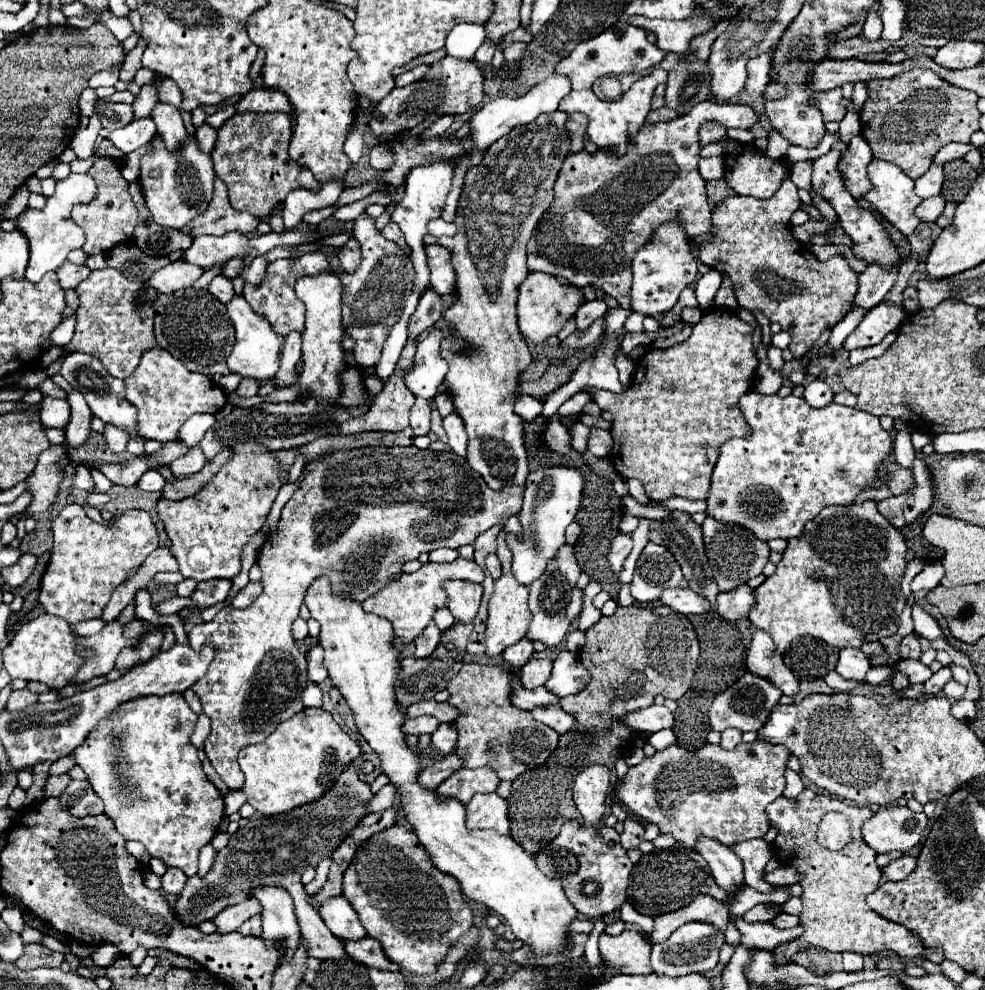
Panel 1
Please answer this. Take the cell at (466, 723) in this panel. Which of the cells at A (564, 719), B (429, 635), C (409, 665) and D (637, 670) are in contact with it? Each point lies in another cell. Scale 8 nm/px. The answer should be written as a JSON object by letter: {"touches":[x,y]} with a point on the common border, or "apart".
{"A":{"touches":[543,723]},"B":"apart","C":{"touches":[455,675]},"D":{"touches":[540,766]}}

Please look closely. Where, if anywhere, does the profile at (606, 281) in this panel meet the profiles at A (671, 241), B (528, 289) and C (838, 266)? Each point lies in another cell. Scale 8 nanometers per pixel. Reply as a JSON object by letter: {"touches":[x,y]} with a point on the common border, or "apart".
{"A":{"touches":[645,244]},"B":{"touches":[545,272]},"C":{"touches":[711,220]}}

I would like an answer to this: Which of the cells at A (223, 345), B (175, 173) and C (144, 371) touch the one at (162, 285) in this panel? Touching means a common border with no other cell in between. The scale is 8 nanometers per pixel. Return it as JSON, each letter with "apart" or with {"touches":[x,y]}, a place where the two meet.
{"A":{"touches":[176,290]},"B":"apart","C":"apart"}

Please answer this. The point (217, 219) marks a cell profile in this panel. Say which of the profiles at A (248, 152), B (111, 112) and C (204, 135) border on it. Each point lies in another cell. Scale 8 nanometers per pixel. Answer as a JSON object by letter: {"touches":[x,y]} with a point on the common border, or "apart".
{"A":{"touches":[231,205]},"B":"apart","C":"apart"}

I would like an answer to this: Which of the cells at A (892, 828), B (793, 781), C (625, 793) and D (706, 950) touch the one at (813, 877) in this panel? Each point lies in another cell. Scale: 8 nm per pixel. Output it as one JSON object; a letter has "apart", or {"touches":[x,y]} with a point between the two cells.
{"A":{"touches":[863,837]},"B":{"touches":[796,796]},"C":{"touches":[766,809]},"D":"apart"}

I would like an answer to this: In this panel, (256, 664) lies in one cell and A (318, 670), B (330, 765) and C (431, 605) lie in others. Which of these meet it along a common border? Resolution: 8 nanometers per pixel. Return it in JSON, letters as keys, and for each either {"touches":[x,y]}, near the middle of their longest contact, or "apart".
{"A":{"touches":[306,669]},"B":{"touches":[259,743]},"C":{"touches":[382,588]}}

